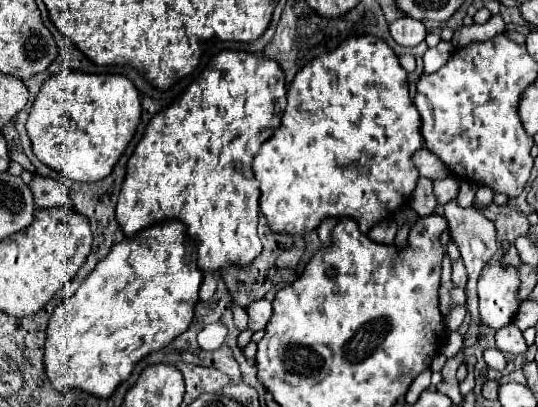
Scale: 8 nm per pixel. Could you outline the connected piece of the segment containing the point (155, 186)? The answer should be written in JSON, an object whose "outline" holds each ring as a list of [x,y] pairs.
{"outline":[[[223,51],[211,59],[211,65],[189,85],[189,89],[165,111],[155,115],[135,153],[127,163],[127,175],[117,201],[117,221],[125,237],[155,223],[175,219],[183,221],[191,241],[197,247],[197,265],[203,273],[217,273],[227,267],[245,267],[261,253],[257,237],[259,221],[259,183],[253,175],[253,159],[275,129],[287,105],[287,85],[283,71],[275,61],[245,51]]]}

